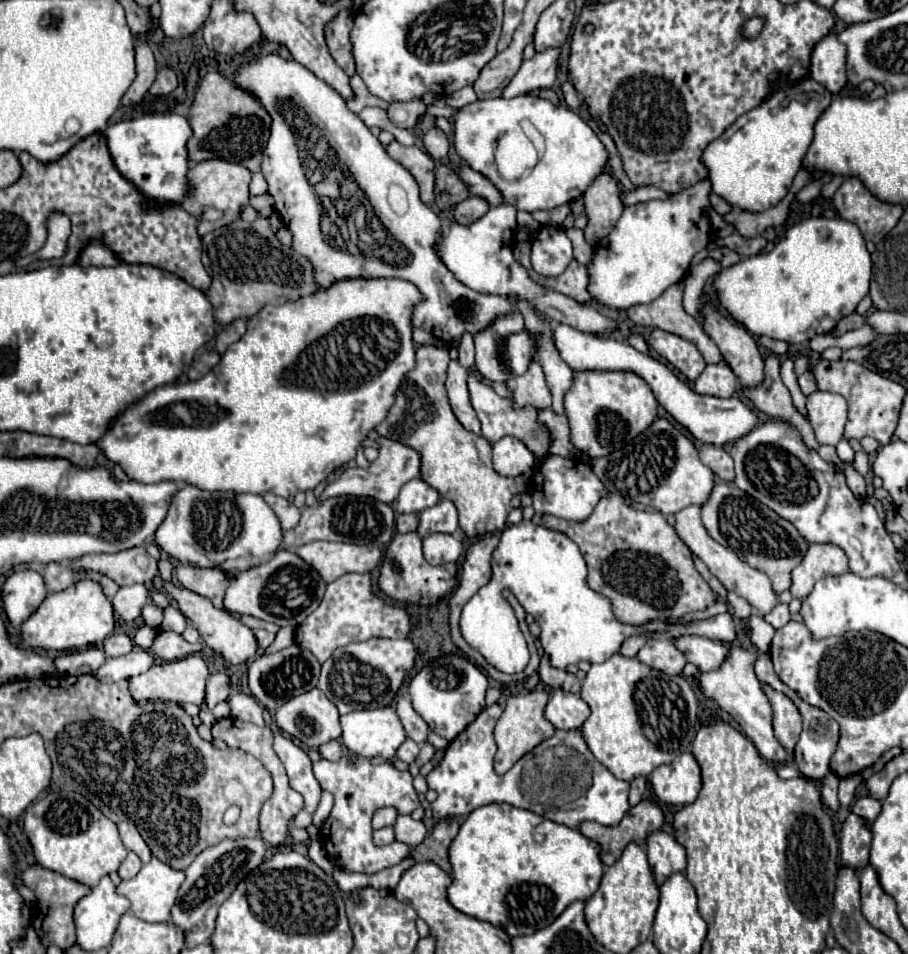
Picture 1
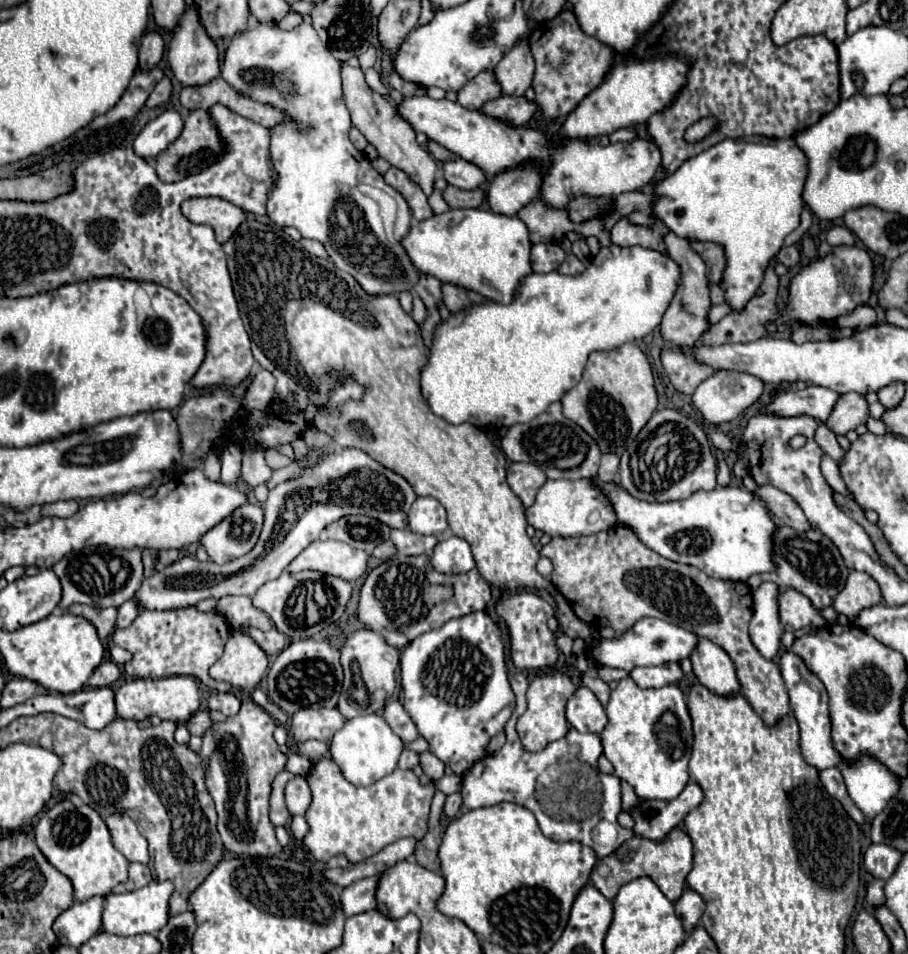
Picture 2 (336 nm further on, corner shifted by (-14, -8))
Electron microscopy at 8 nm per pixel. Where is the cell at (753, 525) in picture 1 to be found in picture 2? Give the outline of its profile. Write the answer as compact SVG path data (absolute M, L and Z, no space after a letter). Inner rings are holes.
M786 525L778 527L774 545L776 545L774 557L776 557L778 569L772 573L762 573L762 575L750 577L746 581L748 587L754 591L762 581L774 581L780 589L794 589L794 591L806 595L816 609L830 607L834 597L844 589L844 583L850 573L842 561L838 547L832 541L828 547L828 537L816 529L812 529L808 533L796 533L792 527L786 527Z

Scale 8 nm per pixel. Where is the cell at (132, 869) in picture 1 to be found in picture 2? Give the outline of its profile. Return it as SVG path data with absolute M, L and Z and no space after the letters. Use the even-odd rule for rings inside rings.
M130 863L130 867L128 867L128 881L126 881L126 889L128 891L140 889L140 887L148 885L150 881L152 881L152 873L150 873L148 865Z

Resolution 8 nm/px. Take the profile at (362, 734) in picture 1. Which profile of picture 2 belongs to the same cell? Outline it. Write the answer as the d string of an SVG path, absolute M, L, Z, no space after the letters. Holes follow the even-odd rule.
M370 713L370 715L360 715L354 719L348 719L346 725L336 731L330 743L330 755L340 767L342 775L352 783L352 785L372 785L380 777L392 773L396 769L398 757L404 749L402 739L390 729L390 725L384 721L382 715Z

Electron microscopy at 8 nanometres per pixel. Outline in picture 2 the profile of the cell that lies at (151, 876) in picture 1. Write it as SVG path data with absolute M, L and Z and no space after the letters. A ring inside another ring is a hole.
M152 881L142 889L128 891L122 895L108 895L104 899L104 911L102 911L102 927L100 931L112 933L112 935L140 935L140 933L158 933L168 923L168 899L174 893L174 885L170 881Z

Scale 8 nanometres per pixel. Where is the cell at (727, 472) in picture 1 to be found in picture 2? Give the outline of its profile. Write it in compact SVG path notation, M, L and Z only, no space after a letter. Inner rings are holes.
M764 485L764 487L758 487L756 495L768 503L768 509L772 511L772 515L782 525L788 525L796 531L810 531L812 529L806 515L804 515L804 511L798 507L798 503L788 493L780 491L776 487Z

